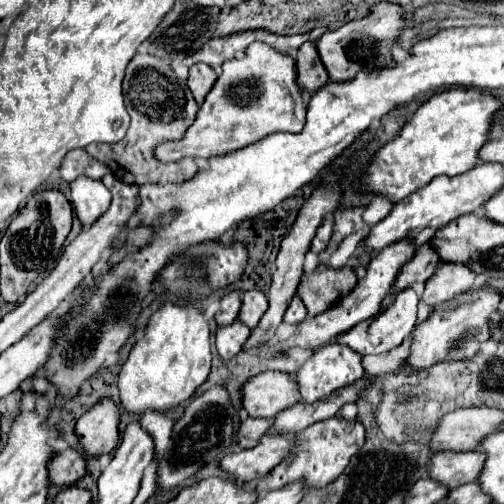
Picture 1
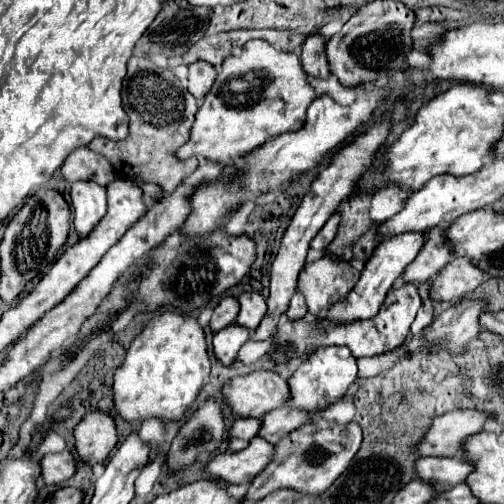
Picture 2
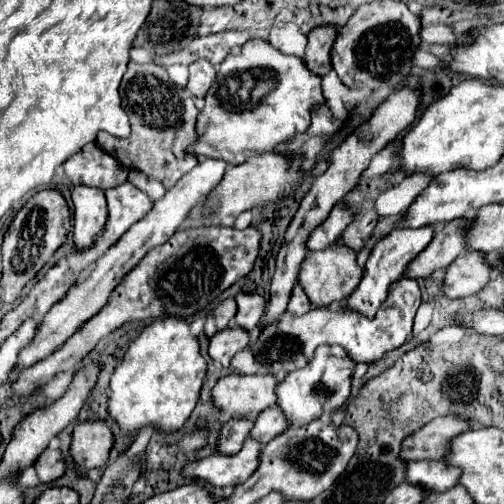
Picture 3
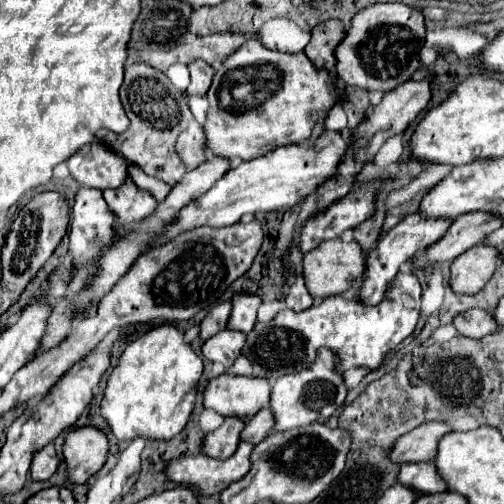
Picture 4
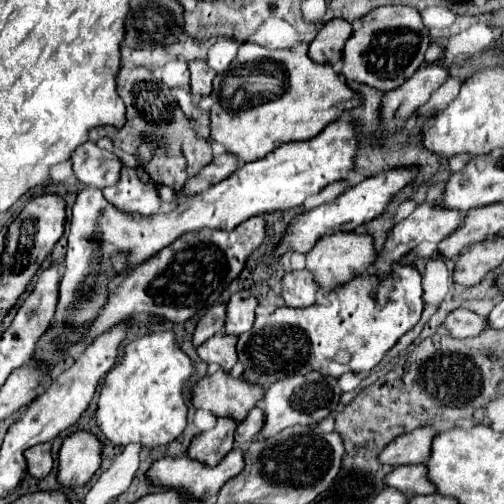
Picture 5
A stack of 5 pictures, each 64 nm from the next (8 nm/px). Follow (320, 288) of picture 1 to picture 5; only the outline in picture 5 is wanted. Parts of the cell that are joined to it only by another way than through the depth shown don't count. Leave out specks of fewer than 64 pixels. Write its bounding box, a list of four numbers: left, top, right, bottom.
[306,232,376,292]

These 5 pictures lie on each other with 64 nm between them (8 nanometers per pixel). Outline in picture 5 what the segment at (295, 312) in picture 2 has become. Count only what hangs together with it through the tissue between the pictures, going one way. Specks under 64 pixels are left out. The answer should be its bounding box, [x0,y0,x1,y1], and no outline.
[282,270,318,308]

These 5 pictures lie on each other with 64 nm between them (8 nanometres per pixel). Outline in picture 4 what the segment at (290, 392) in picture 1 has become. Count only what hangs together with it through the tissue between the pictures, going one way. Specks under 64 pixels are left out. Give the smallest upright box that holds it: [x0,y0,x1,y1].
[204,374,272,420]

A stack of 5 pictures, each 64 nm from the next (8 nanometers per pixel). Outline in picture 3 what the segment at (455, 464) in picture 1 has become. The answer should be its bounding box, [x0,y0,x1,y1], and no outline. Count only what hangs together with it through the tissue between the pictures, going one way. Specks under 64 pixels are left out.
[406,460,460,492]

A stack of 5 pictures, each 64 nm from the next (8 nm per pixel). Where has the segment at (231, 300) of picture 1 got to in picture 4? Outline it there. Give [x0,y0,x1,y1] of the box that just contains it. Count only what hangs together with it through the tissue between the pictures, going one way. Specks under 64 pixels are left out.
[200,300,232,342]

